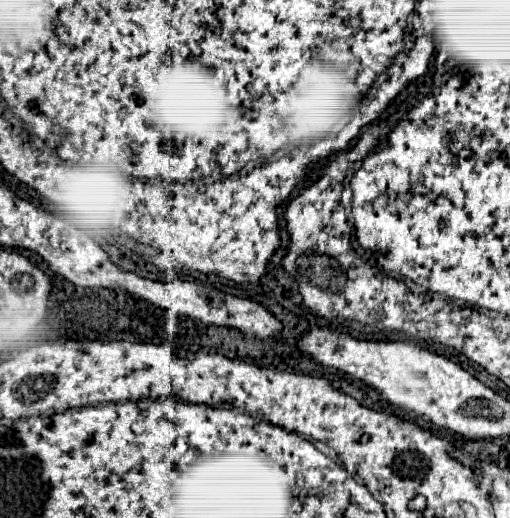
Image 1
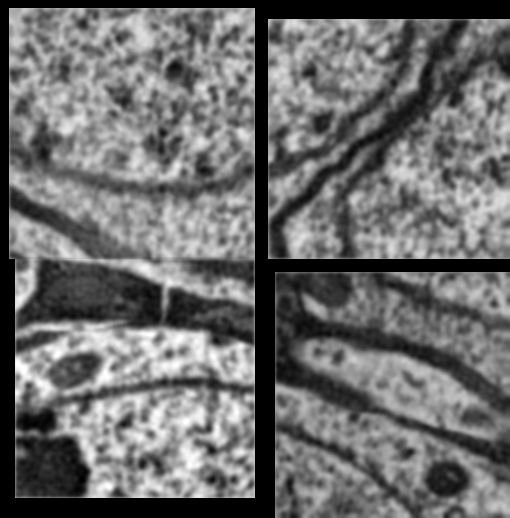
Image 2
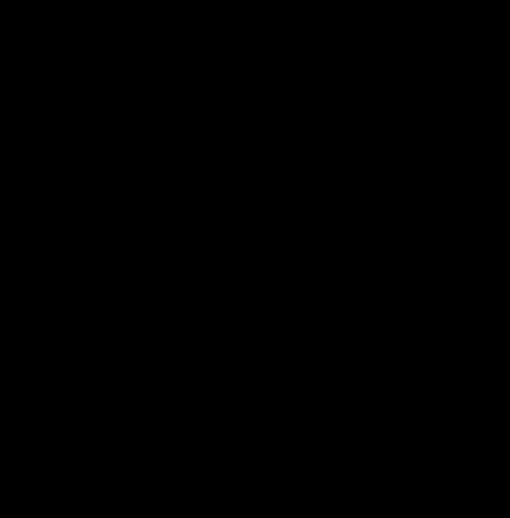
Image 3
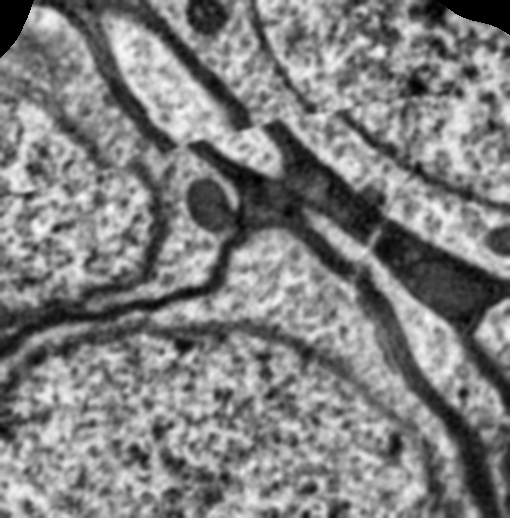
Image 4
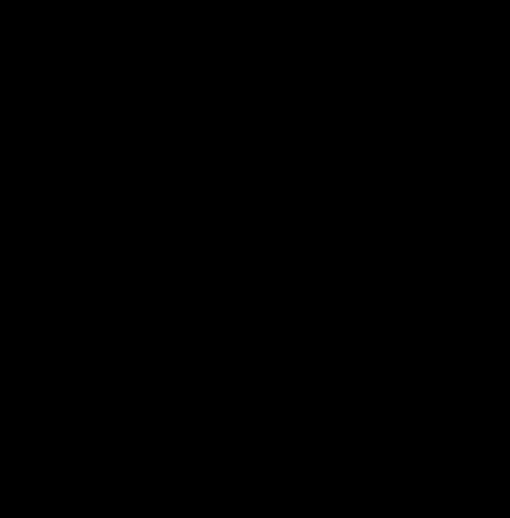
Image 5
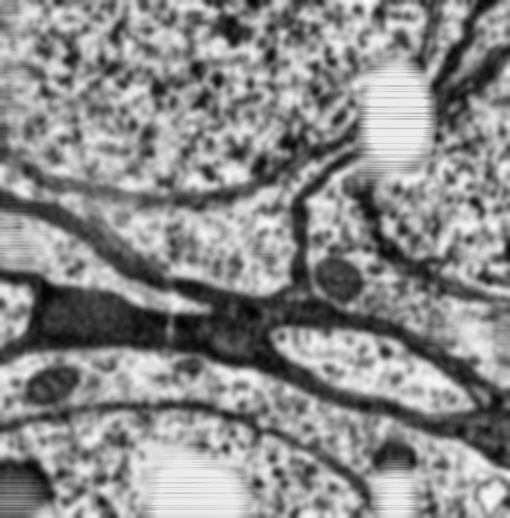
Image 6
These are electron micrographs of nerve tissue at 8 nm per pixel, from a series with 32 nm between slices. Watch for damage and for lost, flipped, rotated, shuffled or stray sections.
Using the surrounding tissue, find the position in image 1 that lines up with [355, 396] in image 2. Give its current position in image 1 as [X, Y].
[356, 387]

